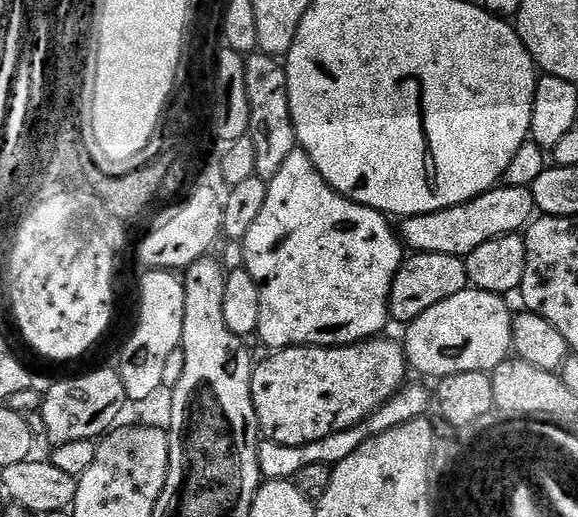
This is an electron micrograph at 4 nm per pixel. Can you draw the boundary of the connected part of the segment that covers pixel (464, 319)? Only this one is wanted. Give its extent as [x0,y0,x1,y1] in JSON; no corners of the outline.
[404,288,514,380]

